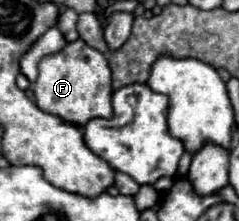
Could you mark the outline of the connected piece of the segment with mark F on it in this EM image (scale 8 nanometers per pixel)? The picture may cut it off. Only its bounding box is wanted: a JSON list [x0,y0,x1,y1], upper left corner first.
[33,39,111,125]

